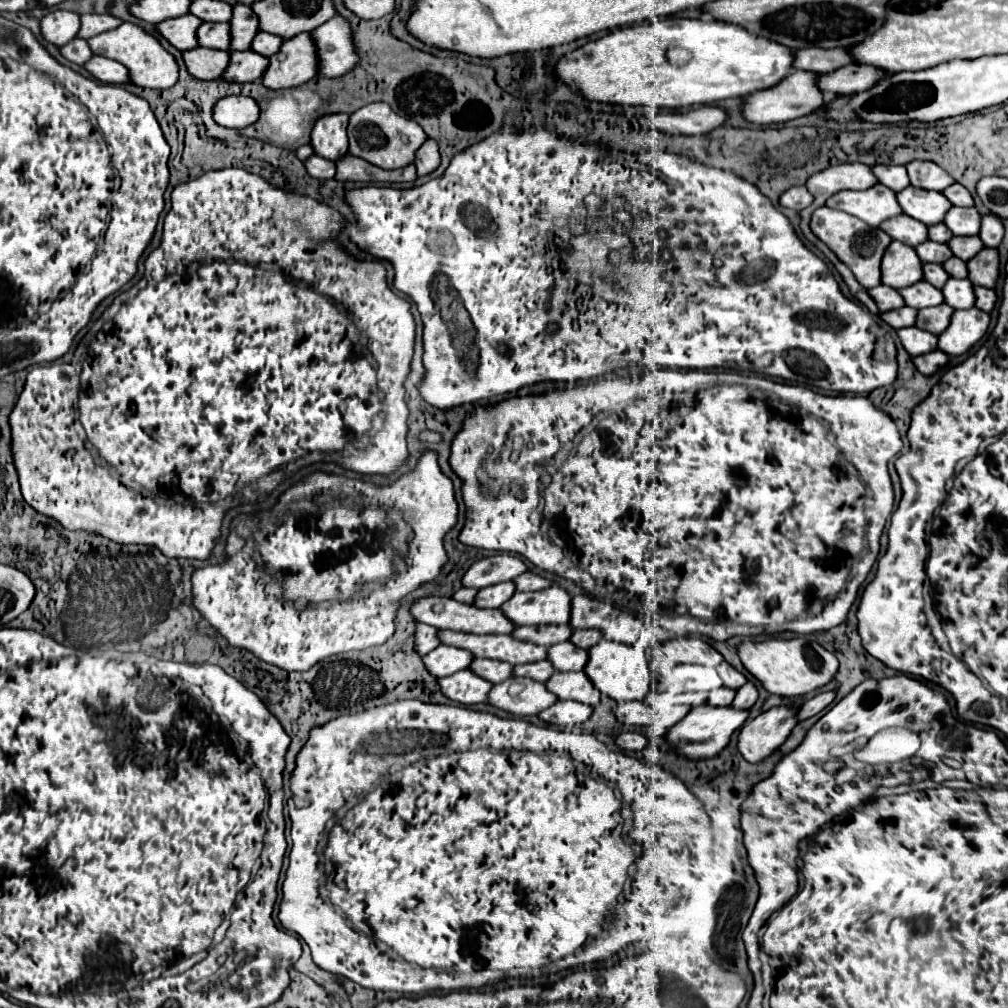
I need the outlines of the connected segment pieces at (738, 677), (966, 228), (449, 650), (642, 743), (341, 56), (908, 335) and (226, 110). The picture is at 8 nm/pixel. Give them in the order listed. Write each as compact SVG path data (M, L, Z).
M721 662L719 666L717 666L717 672L719 672L719 676L721 676L721 680L723 680L723 686L727 686L727 688L741 688L743 684L745 684L745 676L739 672L739 670L735 670L729 662Z
M953 206L949 210L949 216L945 216L943 224L949 226L949 230L955 236L975 236L981 230L981 214L975 206L973 208Z
M437 646L435 650L431 650L427 656L423 656L425 666L429 668L429 672L433 672L433 676L443 678L443 676L451 676L459 670L465 670L471 666L473 662L473 654L469 650L463 648L455 648L455 646Z
M621 732L617 738L615 738L615 744L619 746L619 750L643 750L647 746L647 736L641 734L641 732Z
M341 14L321 24L321 28L313 30L313 38L317 38L317 46L321 52L321 76L343 76L361 62L353 34L355 32L351 22Z
M917 326L901 328L901 330L897 330L897 334L901 338L901 344L905 346L905 350L911 356L921 356L921 354L927 354L937 348L937 336L927 330L921 330Z
M225 96L213 108L215 122L227 128L247 128L259 120L261 108L251 96Z

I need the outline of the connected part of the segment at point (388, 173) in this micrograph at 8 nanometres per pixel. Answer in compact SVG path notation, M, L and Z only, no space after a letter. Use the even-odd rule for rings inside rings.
M343 154L337 162L337 180L357 180L357 182L409 182L415 180L417 172L413 164L407 164L403 168L393 168L393 170L385 170L379 168L375 164L369 164L367 160L361 160L353 154Z

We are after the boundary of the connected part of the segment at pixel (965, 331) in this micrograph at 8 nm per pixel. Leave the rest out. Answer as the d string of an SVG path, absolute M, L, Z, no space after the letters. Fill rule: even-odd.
M979 308L969 310L955 310L953 320L949 328L939 334L939 350L943 350L949 356L959 356L971 350L971 346L981 340L989 328L989 314L987 312L971 312Z

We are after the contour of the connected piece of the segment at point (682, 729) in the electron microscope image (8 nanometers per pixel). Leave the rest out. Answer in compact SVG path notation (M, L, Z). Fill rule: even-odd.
M701 704L685 716L685 720L677 722L669 732L667 740L669 744L681 754L689 758L711 758L719 754L731 740L731 734L739 730L745 722L749 720L749 710L743 708L733 708L733 706L711 706L711 704Z

